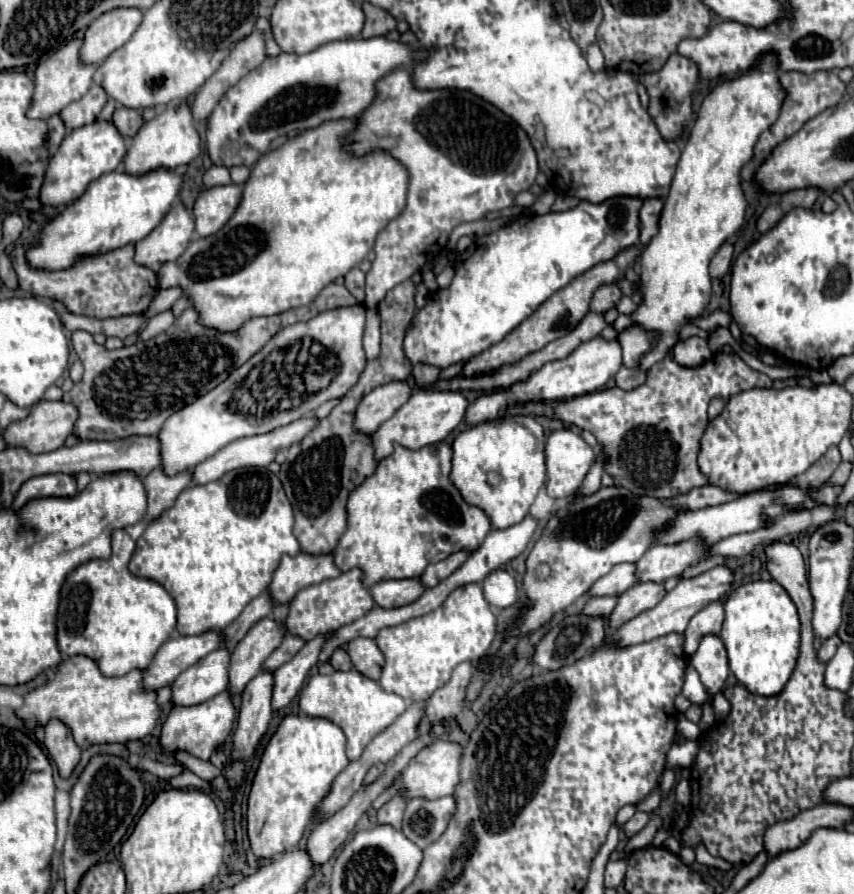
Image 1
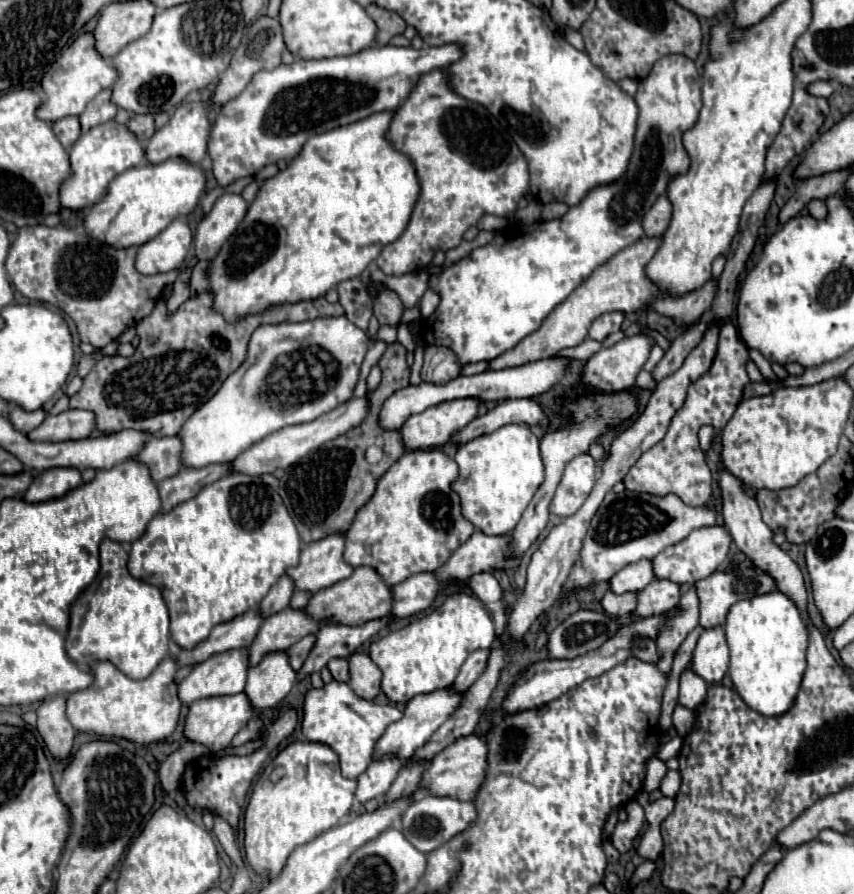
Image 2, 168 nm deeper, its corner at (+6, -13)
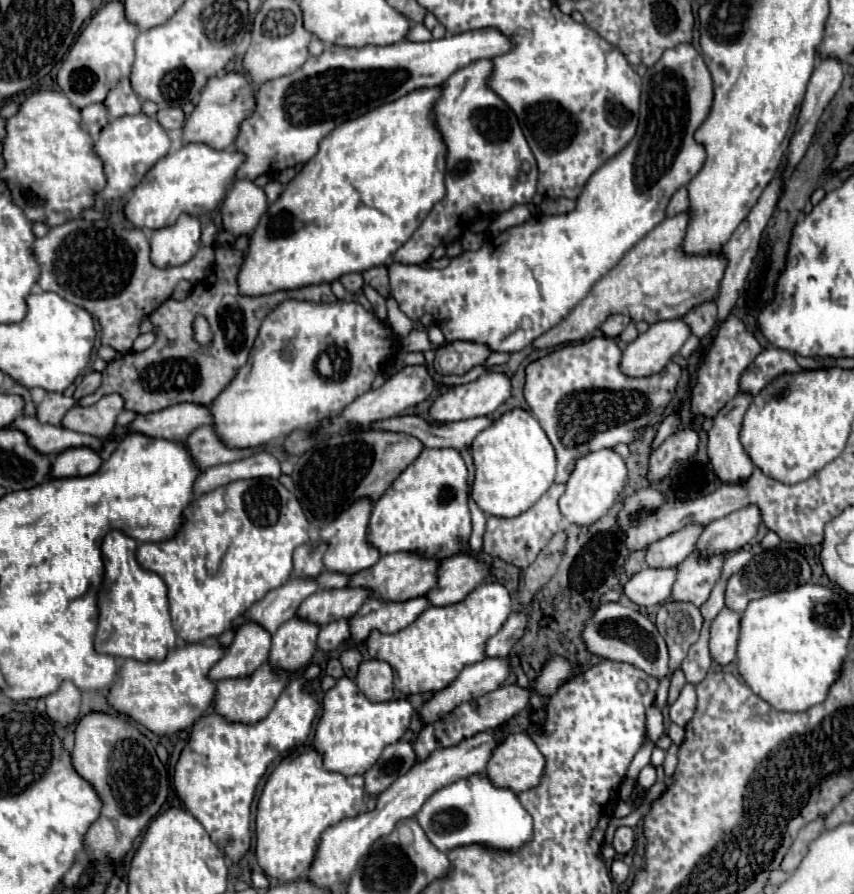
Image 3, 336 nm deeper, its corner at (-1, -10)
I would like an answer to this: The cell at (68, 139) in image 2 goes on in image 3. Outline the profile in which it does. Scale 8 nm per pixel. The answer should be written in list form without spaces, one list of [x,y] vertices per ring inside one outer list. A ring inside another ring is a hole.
[[[91,104],[91,106],[87,106],[87,108],[81,110],[81,126],[93,138],[97,138],[97,134],[101,132],[101,128],[107,122],[109,122],[109,116],[107,116],[103,104]]]

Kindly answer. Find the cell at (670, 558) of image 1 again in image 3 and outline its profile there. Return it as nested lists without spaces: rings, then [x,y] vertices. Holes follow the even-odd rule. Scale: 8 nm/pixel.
[[[753,504],[745,506],[737,512],[731,512],[725,518],[713,520],[699,536],[699,542],[695,544],[693,552],[703,554],[703,558],[707,558],[707,554],[737,552],[747,542],[753,540],[759,524],[761,524],[759,508]]]

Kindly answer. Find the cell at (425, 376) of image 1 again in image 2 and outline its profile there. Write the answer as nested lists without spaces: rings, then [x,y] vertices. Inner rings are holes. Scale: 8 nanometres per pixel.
[[[430,345],[424,349],[422,381],[442,385],[458,377],[460,371],[462,371],[462,365],[458,363],[458,357],[452,349],[438,347],[438,345]]]

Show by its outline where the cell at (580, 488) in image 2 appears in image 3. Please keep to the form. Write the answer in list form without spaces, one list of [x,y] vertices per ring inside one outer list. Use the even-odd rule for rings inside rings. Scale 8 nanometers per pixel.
[[[597,450],[597,452],[585,454],[575,464],[575,470],[571,472],[571,476],[565,484],[565,492],[559,498],[561,514],[573,524],[581,524],[581,526],[593,524],[603,514],[607,514],[609,508],[615,504],[615,500],[619,498],[619,494],[625,486],[625,478],[627,478],[625,462],[613,450]]]

